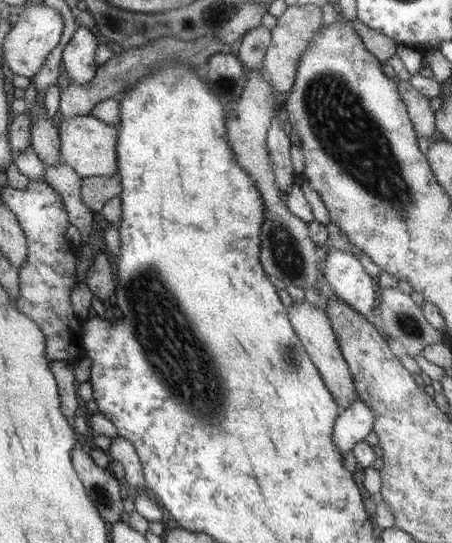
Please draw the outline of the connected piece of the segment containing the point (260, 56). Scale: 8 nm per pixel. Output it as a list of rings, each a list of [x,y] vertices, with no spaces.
[[[263,25],[250,29],[235,49],[247,69],[262,69],[264,56],[271,42],[271,31]]]

